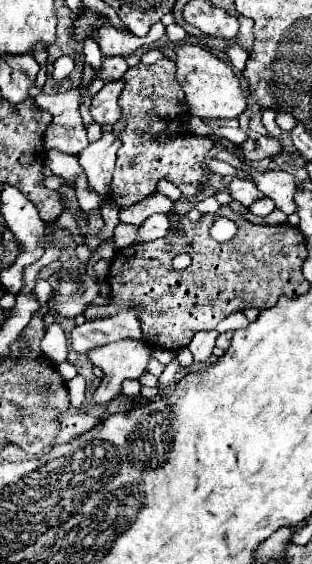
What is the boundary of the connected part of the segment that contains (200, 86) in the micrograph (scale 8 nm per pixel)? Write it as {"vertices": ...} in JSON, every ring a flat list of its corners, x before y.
{"vertices":[[183,41,175,51,177,51,177,61,175,61,177,73,175,75,185,93,189,115,221,121,221,119,235,119,245,111,247,101,239,85,239,77,233,73,233,69,223,59,219,59,205,45,195,43,195,41]]}

